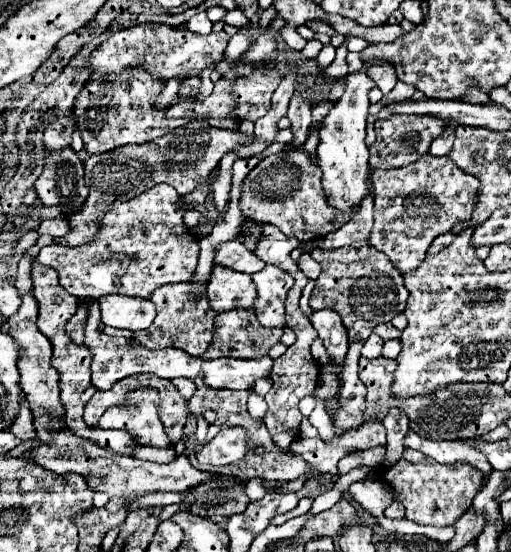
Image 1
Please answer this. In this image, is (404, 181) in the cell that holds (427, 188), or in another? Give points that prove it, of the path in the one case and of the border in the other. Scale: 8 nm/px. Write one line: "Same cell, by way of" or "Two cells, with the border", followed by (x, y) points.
Same cell, by way of (415, 185)

